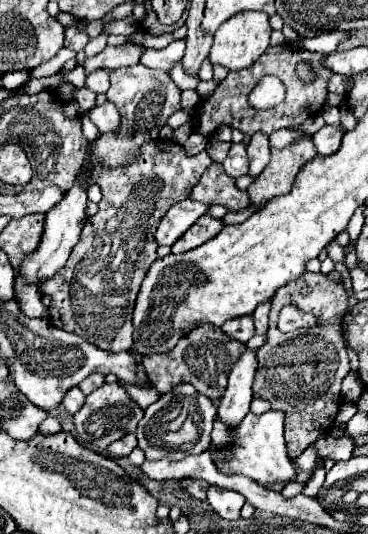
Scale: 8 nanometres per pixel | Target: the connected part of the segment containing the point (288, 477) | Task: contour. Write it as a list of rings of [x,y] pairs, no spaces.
[[[268,410],[260,416],[250,412],[250,414],[246,414],[246,418],[240,422],[240,426],[236,430],[228,430],[220,420],[216,420],[214,430],[212,430],[210,450],[220,448],[220,446],[232,446],[234,448],[232,458],[228,462],[214,460],[218,470],[224,474],[248,476],[262,486],[286,484],[286,482],[296,480],[296,466],[288,456],[286,440],[284,440],[284,412]]]

